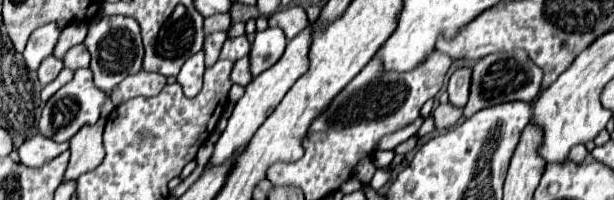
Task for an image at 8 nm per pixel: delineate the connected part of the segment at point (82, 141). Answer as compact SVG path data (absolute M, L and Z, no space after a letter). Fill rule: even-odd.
M99 119L95 125L83 127L71 139L71 147L69 147L71 161L65 171L63 183L75 181L79 175L93 171L101 163L101 159L103 159L103 143L101 143L103 127L105 127L105 119Z

